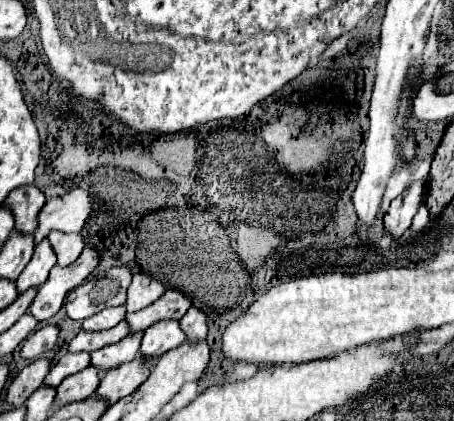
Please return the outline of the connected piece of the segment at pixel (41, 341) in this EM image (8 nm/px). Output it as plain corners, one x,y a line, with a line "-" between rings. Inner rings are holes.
44,326
40,330
36,330
24,344
20,350
22,360
36,360
42,358
44,352
52,350
58,338
58,328
56,326

